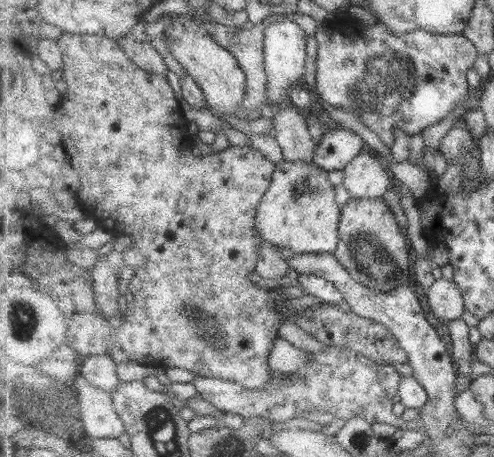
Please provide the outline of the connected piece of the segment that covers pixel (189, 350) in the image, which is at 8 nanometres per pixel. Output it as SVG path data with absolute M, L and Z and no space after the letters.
M63 32L58 38L59 48L63 53L64 68L54 72L54 80L46 81L46 92L52 90L52 102L56 104L56 100L60 96L68 96L68 82L70 86L74 86L72 94L68 96L68 102L62 102L62 108L68 108L66 114L68 118L58 120L60 128L62 128L62 136L64 136L64 146L66 152L72 160L72 167L80 182L77 190L74 190L77 201L77 213L89 215L94 218L97 224L107 232L113 235L126 235L130 238L131 248L143 255L145 258L144 264L139 264L134 268L134 274L127 286L127 297L129 302L134 302L134 309L130 310L128 322L124 324L124 328L112 328L108 319L104 319L101 314L93 314L88 312L73 312L68 314L68 332L66 333L65 344L72 348L81 358L91 355L109 354L113 348L123 350L130 360L151 366L152 368L160 369L166 367L179 368L193 372L194 375L203 377L214 377L241 384L248 390L256 390L263 388L271 381L273 369L269 365L272 349L275 347L275 340L279 338L278 327L282 322L290 319L294 322L294 317L300 315L302 311L294 311L289 313L288 317L282 315L281 305L286 298L279 297L275 293L276 289L263 289L258 286L258 282L254 282L254 278L250 278L254 272L258 270L258 259L261 257L262 238L257 231L257 216L261 205L261 200L264 198L266 191L273 184L273 174L277 168L275 162L272 162L261 150L246 146L229 146L223 151L211 152L204 157L198 157L200 167L195 167L195 170L188 170L184 166L184 156L182 144L184 138L187 137L187 125L189 120L182 116L178 98L174 94L174 90L170 88L165 76L149 73L142 68L138 68L136 62L122 50L117 40L104 35L91 34L72 34Z

